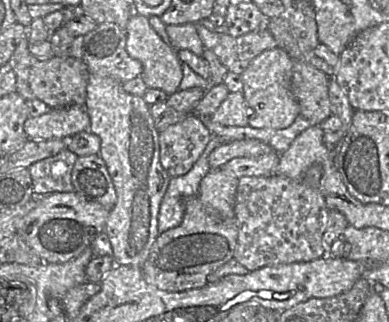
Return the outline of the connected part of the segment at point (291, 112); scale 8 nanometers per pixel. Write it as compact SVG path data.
M280 47L268 49L256 56L240 74L242 93L251 109L248 125L253 128L281 129L289 127L300 115L300 107L291 88L294 60Z

